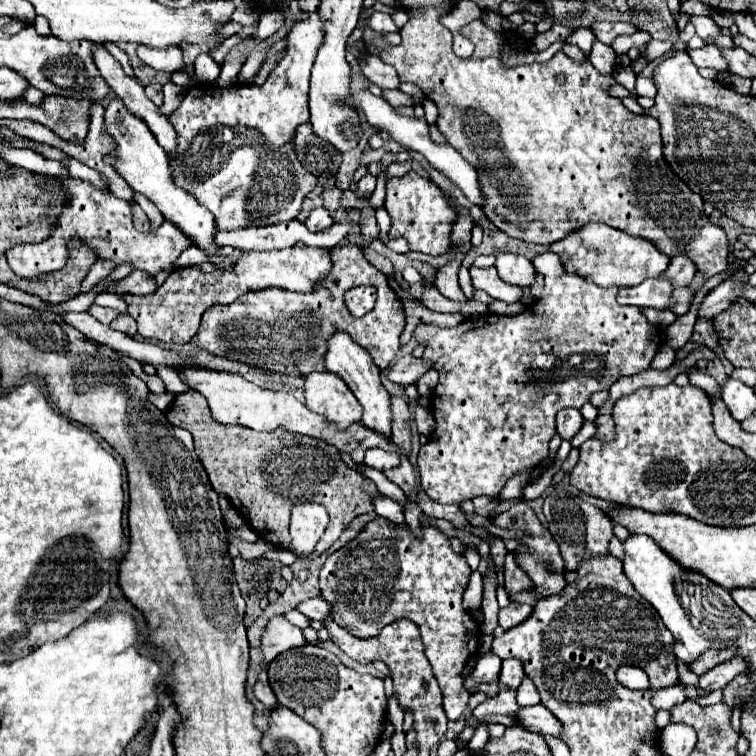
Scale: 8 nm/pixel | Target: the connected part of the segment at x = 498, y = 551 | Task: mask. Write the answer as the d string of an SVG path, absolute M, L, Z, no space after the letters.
M495 538L495 542L491 544L491 556L493 556L493 560L495 560L495 564L497 564L499 568L503 568L503 558L505 558L505 554L507 554L507 550L505 550L503 542L501 542L499 538Z

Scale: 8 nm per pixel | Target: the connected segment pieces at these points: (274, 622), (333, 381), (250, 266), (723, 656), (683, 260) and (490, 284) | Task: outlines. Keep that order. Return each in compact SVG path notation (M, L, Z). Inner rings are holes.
M273 616L263 634L261 634L261 652L263 662L271 662L275 656L279 656L285 650L299 648L305 644L305 638L301 634L301 628L289 624L283 616Z
M313 372L305 378L307 408L321 414L327 422L335 422L339 430L361 422L363 408L347 388L347 384L331 372Z
M295 246L287 250L271 250L271 252L245 252L231 272L203 272L197 266L185 266L173 270L163 286L159 286L149 296L125 296L127 312L137 322L139 336L157 342L173 342L173 344L187 344L201 322L201 316L207 308L215 304L231 304L243 292L259 290L259 288L285 288L291 292L313 292L315 280L331 270L331 258L327 250L311 248L311 246Z
M727 648L727 650L709 650L709 652L703 652L695 662L687 664L687 668L689 668L693 674L701 676L701 674L705 674L707 670L715 668L717 664L721 664L721 662L725 662L725 660L731 660L733 654L735 654L735 648Z
M675 256L667 268L667 272L663 272L663 278L671 282L673 288L681 288L687 286L693 276L695 276L695 264L687 258L687 256Z
M471 266L469 268L471 272L471 278L473 278L473 286L479 288L479 290L485 290L489 296L501 300L501 302L519 302L521 296L523 296L523 290L519 286L511 286L511 284L505 284L499 276L497 276L497 270L495 266L491 268L477 268L477 266Z

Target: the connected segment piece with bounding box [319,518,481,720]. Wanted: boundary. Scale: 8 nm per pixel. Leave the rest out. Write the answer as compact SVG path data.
M375 518L373 522L369 522L355 540L351 540L345 548L333 552L321 568L321 598L331 604L331 618L355 638L377 636L387 624L399 618L415 620L425 644L425 656L433 666L433 674L443 694L443 710L449 720L457 720L465 712L469 700L469 692L465 692L463 688L463 670L467 660L477 652L481 638L479 624L461 606L463 592L471 578L471 568L465 558L451 550L449 538L441 534L439 528L421 526L421 530L423 540L417 540L407 524L397 526L385 518Z

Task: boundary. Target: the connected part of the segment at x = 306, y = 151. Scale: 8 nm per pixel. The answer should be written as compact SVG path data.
M303 124L295 132L295 150L299 156L299 162L305 164L307 170L315 176L333 176L337 174L341 166L341 152L335 150L327 140L315 136L311 124Z

